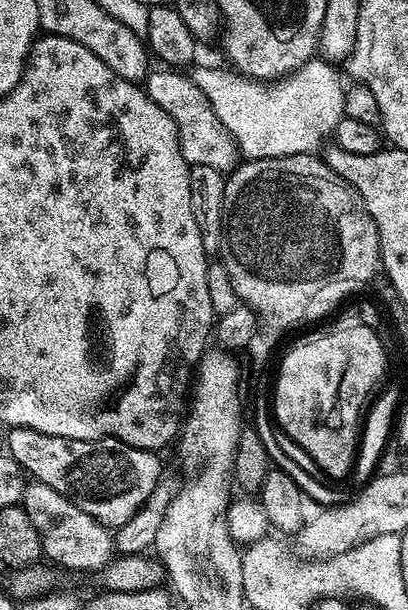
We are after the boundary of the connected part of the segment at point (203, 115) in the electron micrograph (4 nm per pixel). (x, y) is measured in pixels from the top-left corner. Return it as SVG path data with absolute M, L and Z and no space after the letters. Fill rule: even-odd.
M160 70L164 72L149 71L142 87L170 118L174 118L174 126L178 126L178 142L182 158L186 158L189 166L214 166L214 170L225 174L231 173L238 164L238 151L235 138L228 132L214 108L207 101L207 96L194 82L180 70Z

